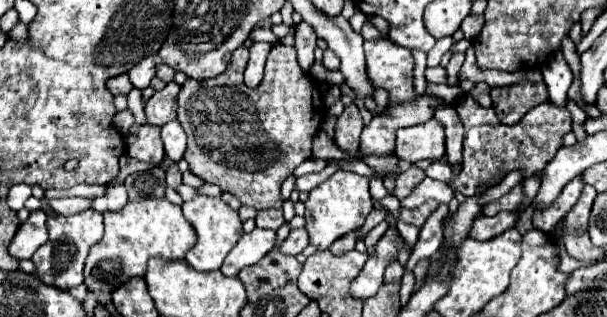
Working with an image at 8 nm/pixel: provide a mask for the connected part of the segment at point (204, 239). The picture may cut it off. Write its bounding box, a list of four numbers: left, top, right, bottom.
[182,194,244,272]

